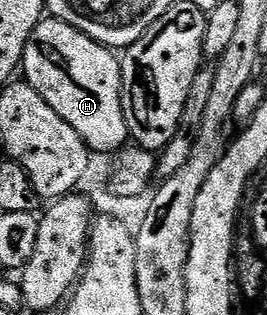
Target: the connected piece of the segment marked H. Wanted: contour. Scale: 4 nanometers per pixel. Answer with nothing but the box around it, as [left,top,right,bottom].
[21,18,129,154]

